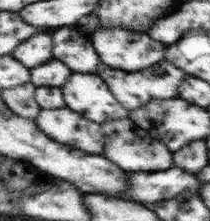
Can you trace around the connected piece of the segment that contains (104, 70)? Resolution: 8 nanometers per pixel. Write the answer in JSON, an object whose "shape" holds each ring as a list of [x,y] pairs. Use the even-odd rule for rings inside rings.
{"shape":[[[166,59],[161,63],[157,63],[155,67],[151,67],[151,69],[137,71],[137,73],[125,73],[125,71],[111,69],[109,65],[101,63],[101,65],[99,65],[99,75],[109,83],[111,91],[115,93],[115,97],[117,97],[127,109],[137,109],[137,107],[141,107],[143,103],[151,101],[153,97],[157,97],[157,99],[179,98],[179,88],[181,82],[185,79],[185,73],[179,71],[176,65],[169,63]]]}

